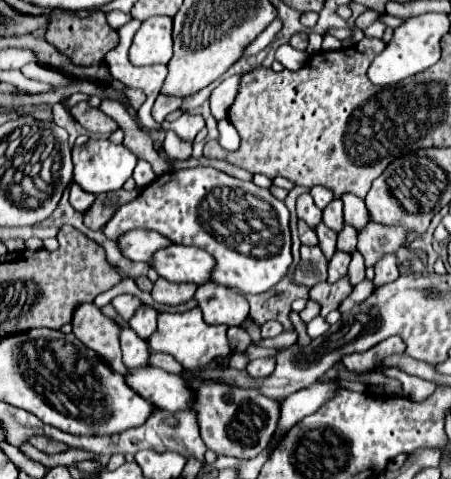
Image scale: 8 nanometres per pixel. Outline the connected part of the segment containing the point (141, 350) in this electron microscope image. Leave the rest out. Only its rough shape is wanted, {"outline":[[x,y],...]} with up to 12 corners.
{"outline":[[121,327],[125,367],[147,365],[147,343]]}

